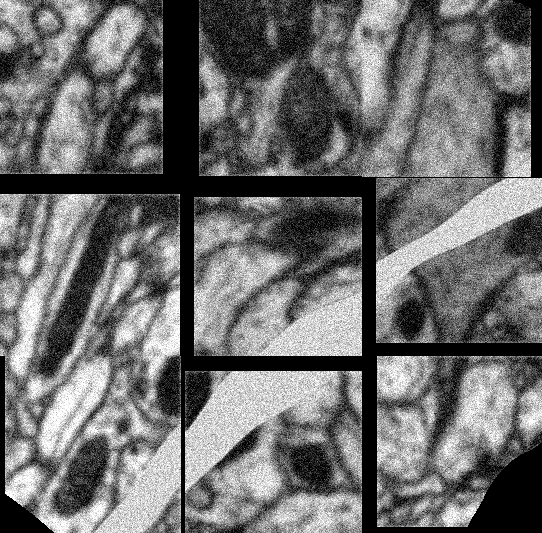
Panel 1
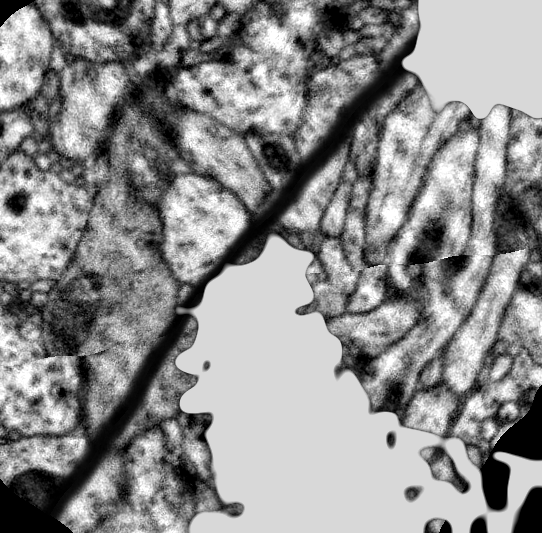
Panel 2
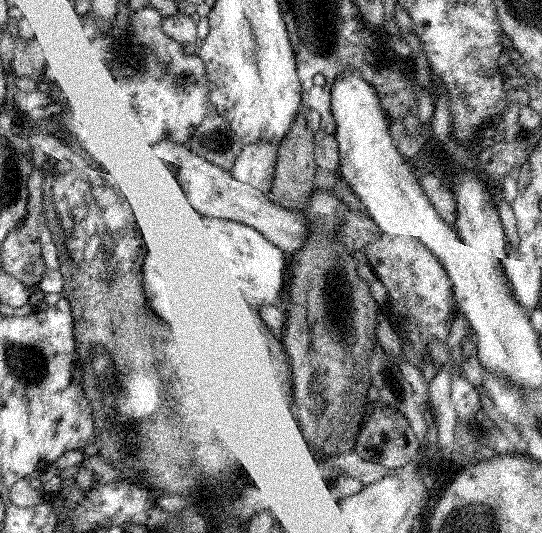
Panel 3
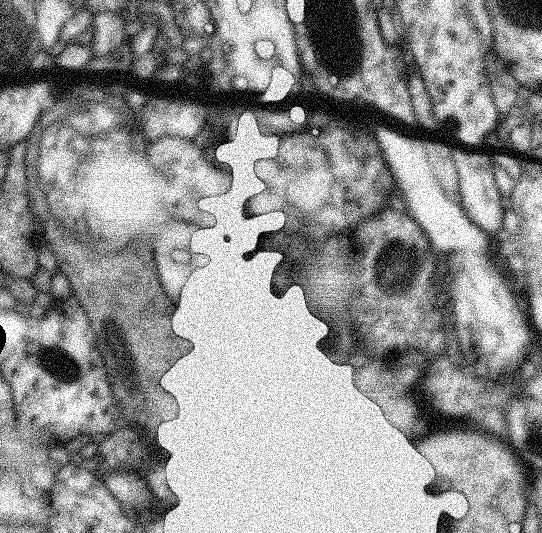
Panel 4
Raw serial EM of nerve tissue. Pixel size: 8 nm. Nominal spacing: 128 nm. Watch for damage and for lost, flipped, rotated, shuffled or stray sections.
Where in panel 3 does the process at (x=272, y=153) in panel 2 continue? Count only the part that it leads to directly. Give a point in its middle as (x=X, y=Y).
(x=212, y=139)

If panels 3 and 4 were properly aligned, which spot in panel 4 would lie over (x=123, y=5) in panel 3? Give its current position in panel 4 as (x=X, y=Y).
(x=129, y=51)

